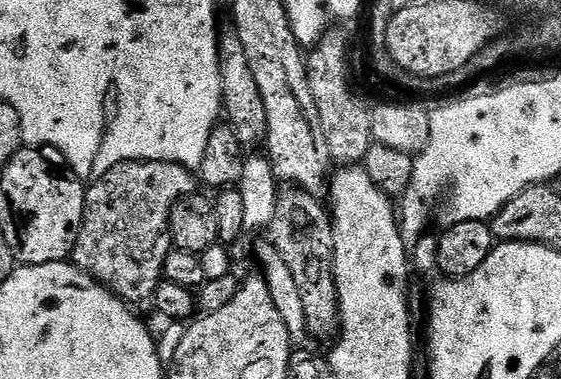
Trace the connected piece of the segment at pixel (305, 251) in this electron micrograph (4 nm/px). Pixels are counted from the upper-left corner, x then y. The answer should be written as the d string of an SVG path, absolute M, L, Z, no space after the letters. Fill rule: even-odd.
M301 189L283 190L278 196L276 217L268 228L268 239L284 257L288 269L292 269L292 277L300 288L307 336L311 340L333 340L339 334L340 320L334 276L334 221L331 212L317 195Z

